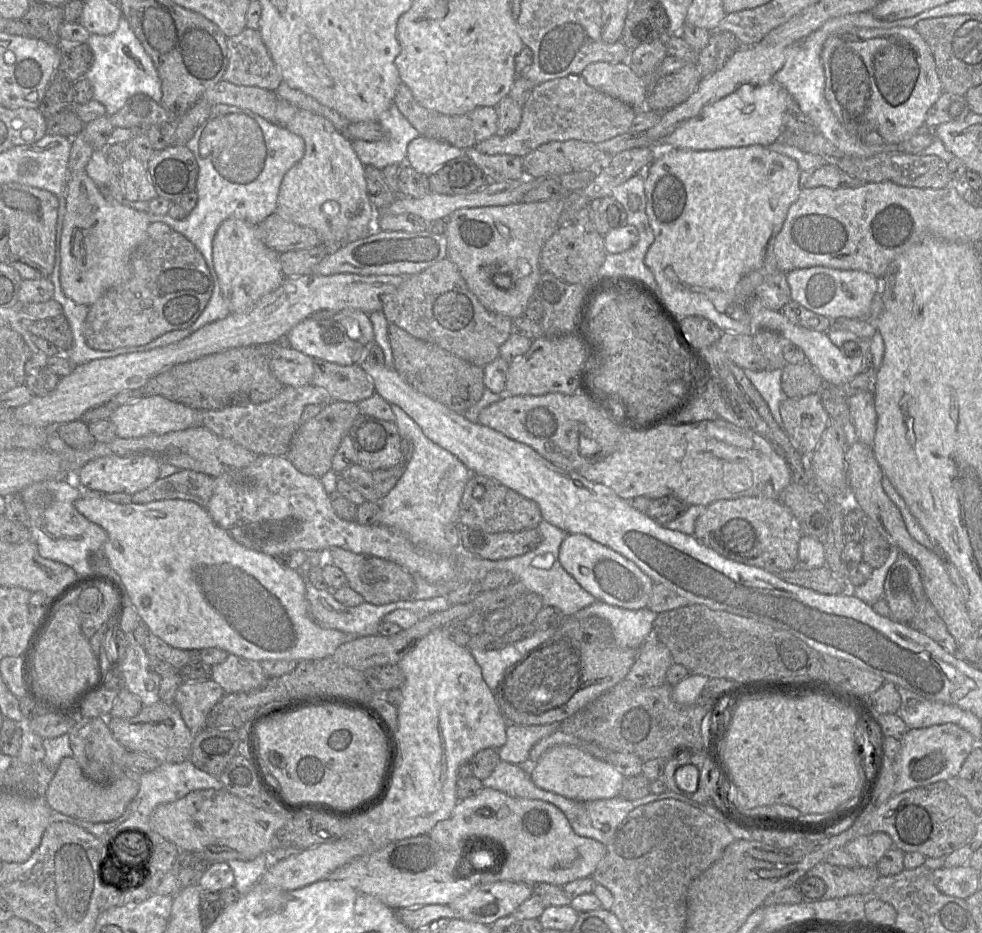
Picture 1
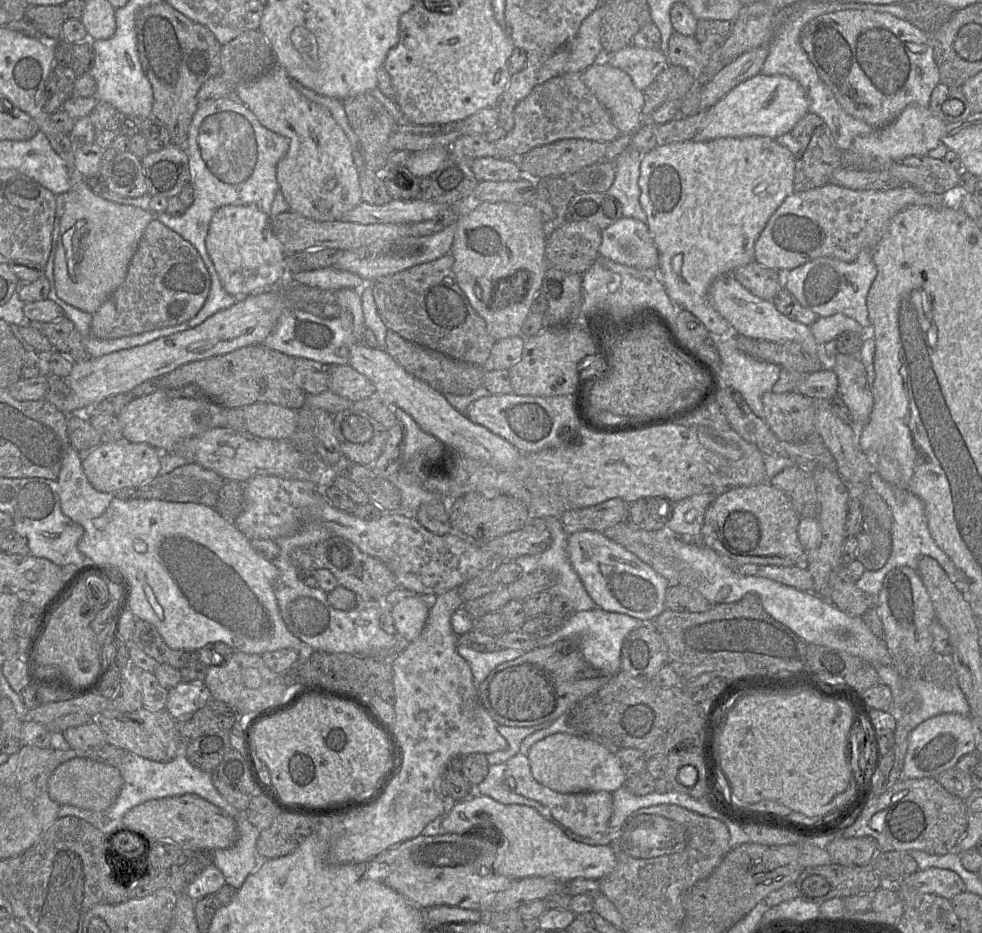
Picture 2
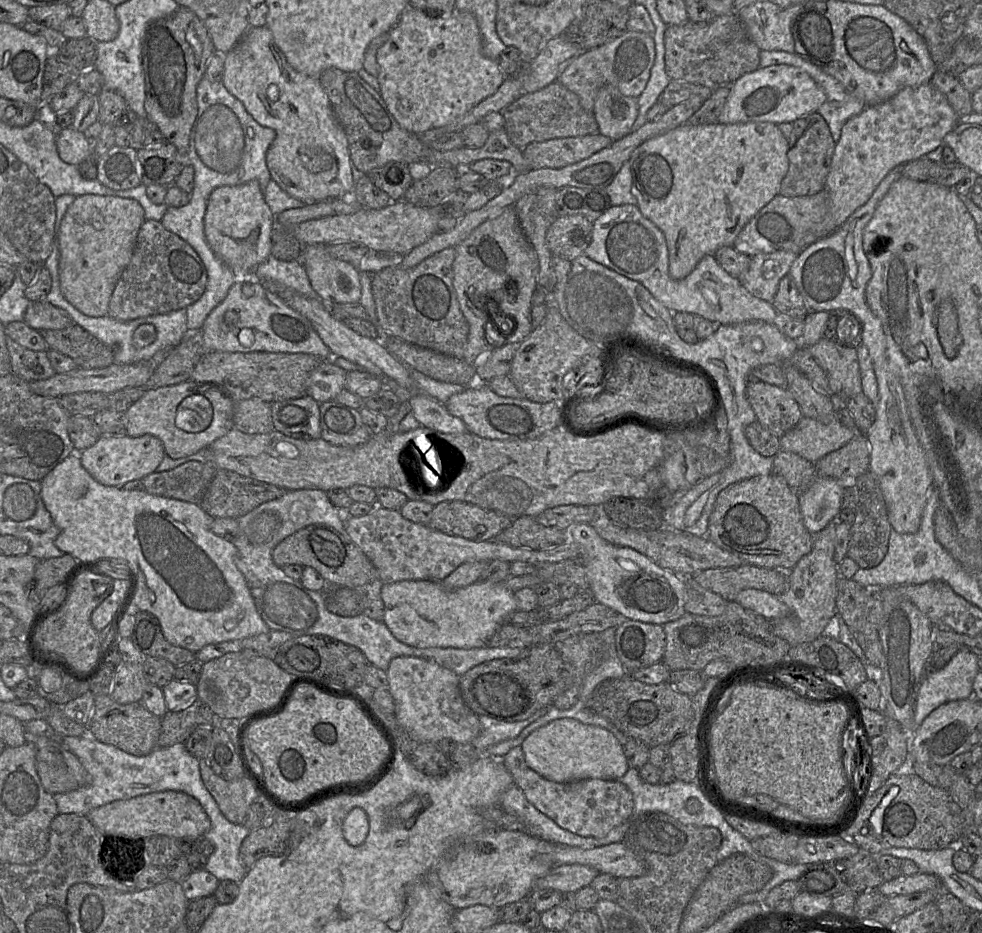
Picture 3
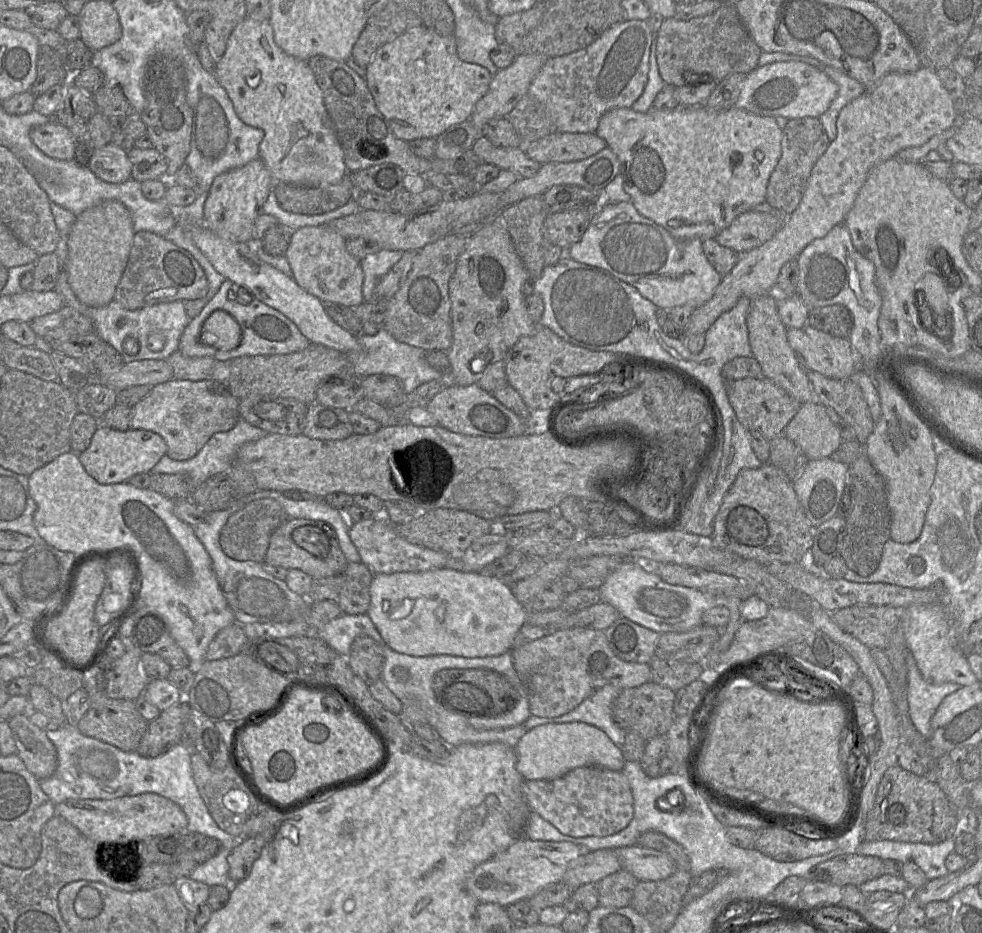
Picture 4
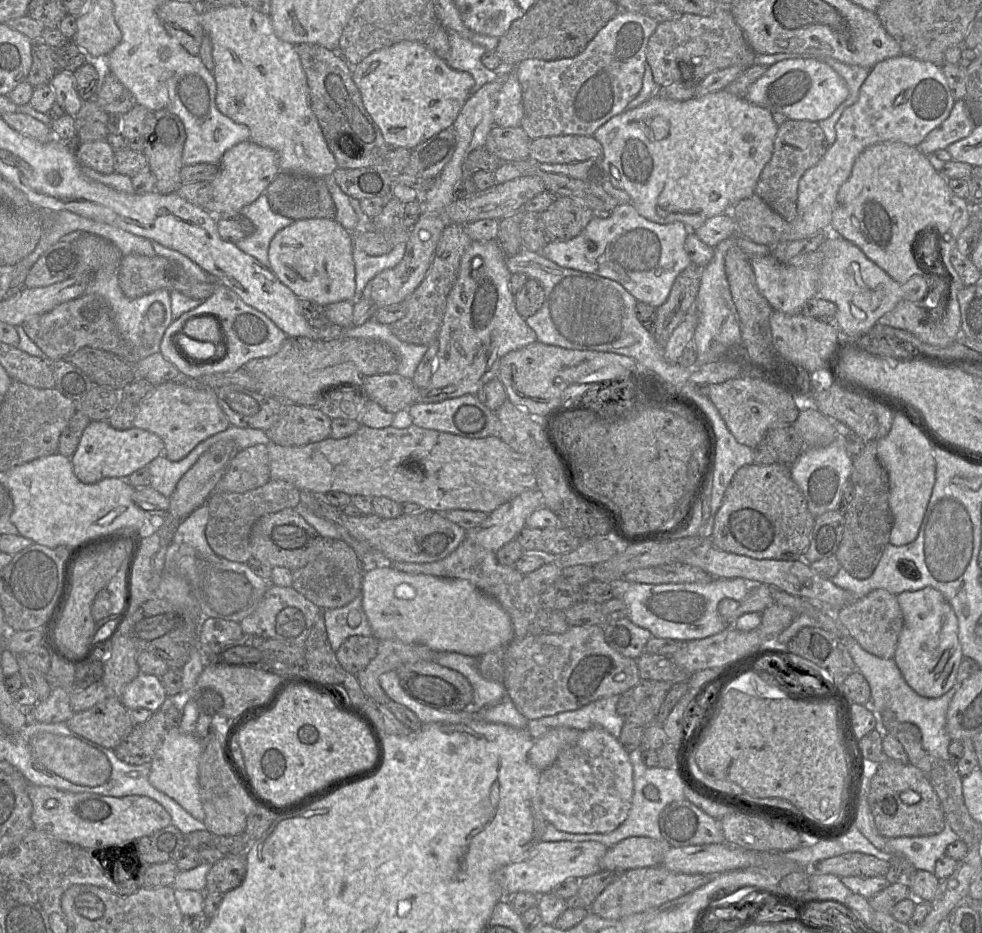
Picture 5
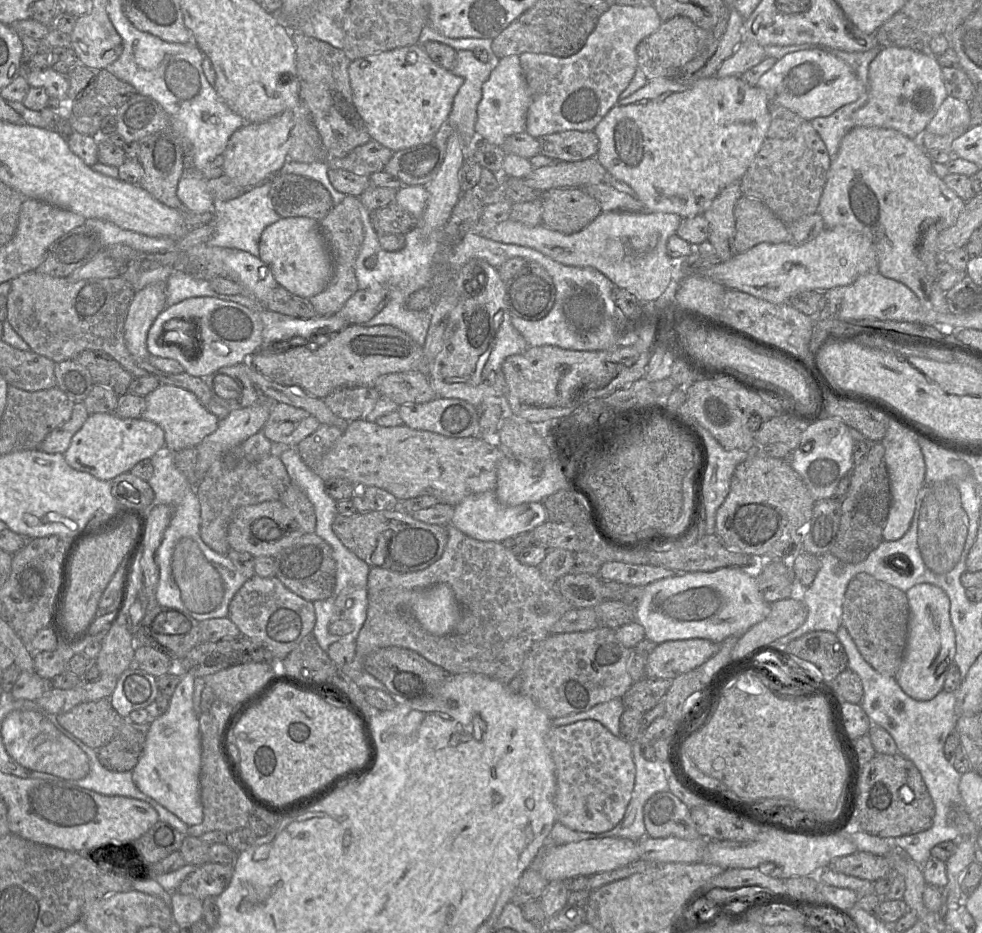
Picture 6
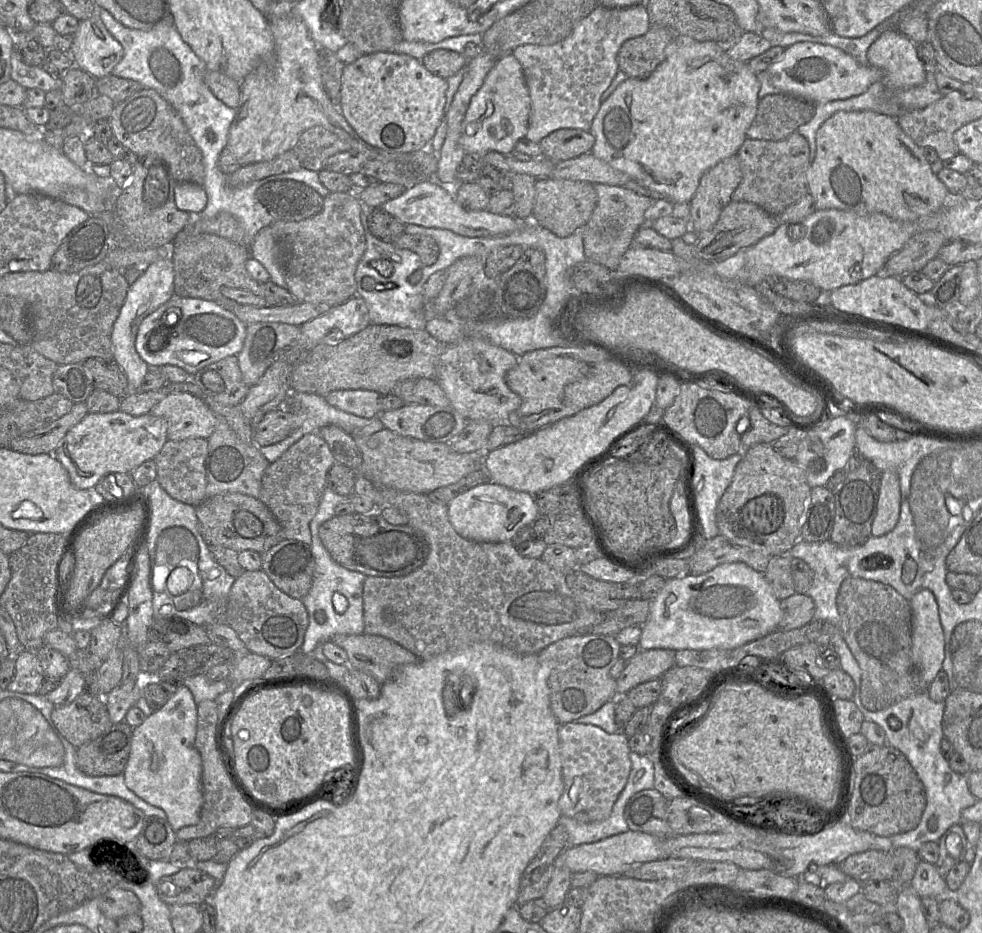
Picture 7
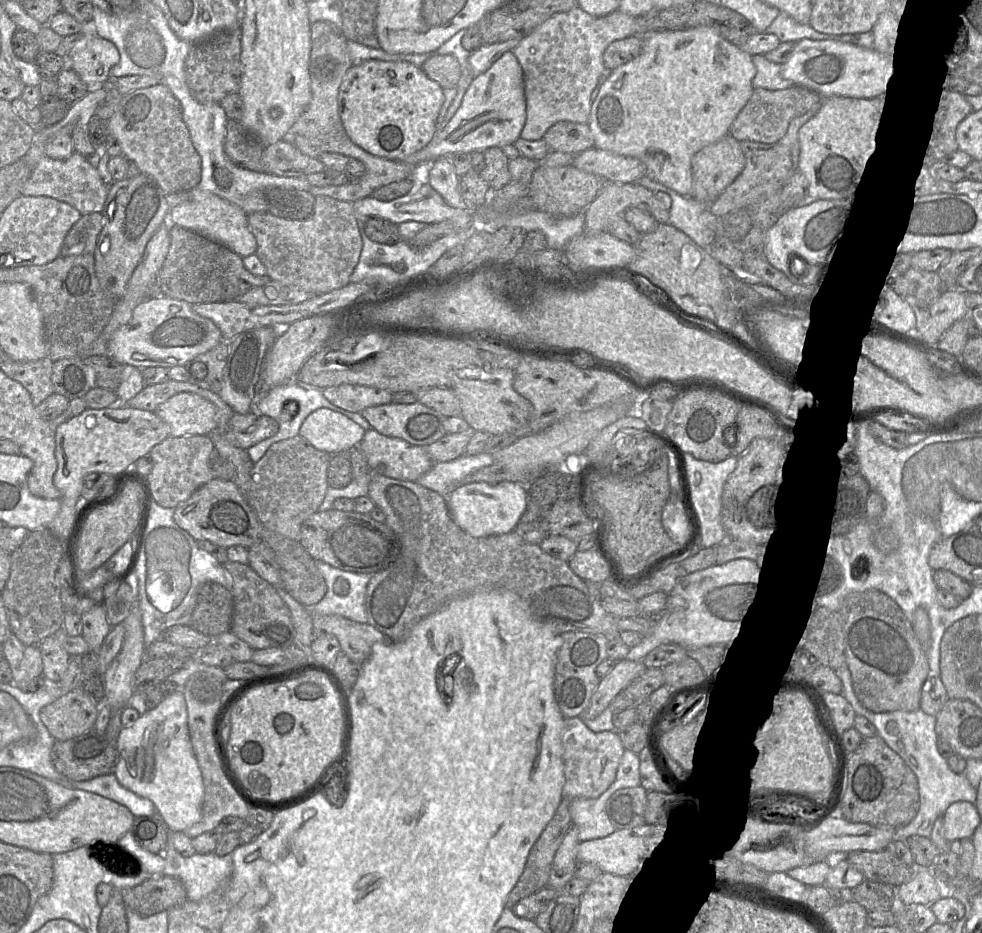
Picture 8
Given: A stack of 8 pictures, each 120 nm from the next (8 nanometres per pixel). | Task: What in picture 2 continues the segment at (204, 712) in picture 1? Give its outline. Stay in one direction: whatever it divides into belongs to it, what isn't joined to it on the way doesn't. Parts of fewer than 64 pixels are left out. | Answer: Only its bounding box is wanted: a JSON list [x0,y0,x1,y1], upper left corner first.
[165,681,211,720]

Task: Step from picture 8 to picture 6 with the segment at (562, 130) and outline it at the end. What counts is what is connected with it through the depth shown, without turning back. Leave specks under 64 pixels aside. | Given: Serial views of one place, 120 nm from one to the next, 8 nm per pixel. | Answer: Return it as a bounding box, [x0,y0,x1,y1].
[538,130,599,162]

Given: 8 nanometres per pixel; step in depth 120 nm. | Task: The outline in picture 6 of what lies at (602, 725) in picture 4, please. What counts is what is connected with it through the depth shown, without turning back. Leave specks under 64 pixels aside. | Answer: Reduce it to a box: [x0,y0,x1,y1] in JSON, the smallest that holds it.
[552,698,625,736]

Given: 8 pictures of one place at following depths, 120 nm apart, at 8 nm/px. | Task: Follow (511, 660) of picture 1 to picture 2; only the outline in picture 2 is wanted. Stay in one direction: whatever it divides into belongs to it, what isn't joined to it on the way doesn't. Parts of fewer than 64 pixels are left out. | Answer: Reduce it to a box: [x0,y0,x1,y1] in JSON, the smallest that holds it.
[457,644,526,684]

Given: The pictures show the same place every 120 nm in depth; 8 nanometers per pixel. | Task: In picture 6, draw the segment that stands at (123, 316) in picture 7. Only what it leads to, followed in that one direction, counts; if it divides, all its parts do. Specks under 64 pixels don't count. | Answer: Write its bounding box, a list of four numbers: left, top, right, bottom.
[124,284,166,359]

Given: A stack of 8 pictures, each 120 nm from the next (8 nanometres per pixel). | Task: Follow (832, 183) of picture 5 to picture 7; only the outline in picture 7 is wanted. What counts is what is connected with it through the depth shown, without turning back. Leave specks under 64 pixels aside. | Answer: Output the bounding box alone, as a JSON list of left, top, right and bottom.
[867,29,927,91]

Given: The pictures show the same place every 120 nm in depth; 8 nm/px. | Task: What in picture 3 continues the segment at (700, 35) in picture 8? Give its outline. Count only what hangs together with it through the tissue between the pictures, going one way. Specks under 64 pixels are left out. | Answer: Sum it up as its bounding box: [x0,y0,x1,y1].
[594,85,789,279]

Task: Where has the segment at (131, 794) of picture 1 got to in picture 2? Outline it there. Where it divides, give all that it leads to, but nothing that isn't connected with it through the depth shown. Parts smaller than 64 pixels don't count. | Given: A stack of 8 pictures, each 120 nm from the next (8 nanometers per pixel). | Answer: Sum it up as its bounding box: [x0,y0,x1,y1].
[48,757,123,812]

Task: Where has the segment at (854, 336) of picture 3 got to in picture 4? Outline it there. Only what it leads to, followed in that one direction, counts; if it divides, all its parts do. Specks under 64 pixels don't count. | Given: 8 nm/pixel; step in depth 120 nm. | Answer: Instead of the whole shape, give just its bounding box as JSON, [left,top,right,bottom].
[808,304,854,338]

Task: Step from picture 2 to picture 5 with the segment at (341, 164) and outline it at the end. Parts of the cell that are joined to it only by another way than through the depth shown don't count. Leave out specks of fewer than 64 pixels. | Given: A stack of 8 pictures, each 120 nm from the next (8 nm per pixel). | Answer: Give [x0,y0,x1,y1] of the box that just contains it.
[199,4,338,178]

